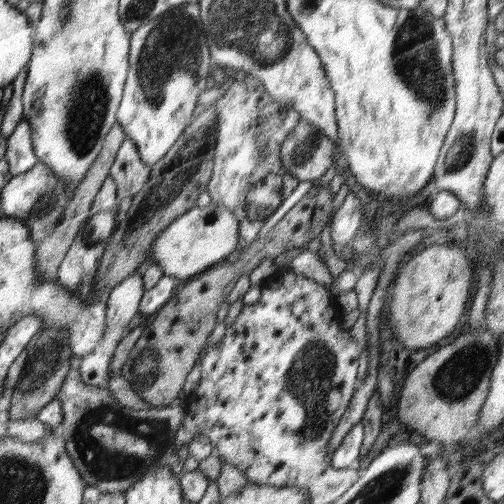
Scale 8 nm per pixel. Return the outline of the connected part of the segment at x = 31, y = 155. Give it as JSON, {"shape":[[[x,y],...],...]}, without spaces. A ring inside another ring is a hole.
{"shape":[[[22,118],[8,139],[8,152],[5,158],[9,164],[9,172],[13,176],[26,173],[38,164],[32,143],[32,129],[26,119]]]}

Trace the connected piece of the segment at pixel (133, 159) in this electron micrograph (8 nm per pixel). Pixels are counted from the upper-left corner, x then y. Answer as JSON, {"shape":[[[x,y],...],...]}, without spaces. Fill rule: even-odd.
{"shape":[[[126,138],[116,154],[109,173],[116,183],[117,199],[121,201],[123,198],[136,195],[151,178],[150,170],[150,166],[140,161],[134,142]]]}

